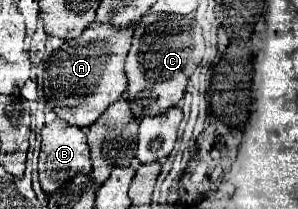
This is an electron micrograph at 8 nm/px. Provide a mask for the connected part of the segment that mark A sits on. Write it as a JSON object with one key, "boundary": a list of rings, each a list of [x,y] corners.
{"boundary":[[[92,24],[80,36],[66,40],[60,50],[56,50],[46,60],[44,72],[44,94],[46,102],[52,106],[56,116],[64,118],[72,126],[90,126],[112,100],[122,96],[128,86],[128,76],[124,72],[126,54],[132,44],[134,26],[130,28],[110,28],[110,24]]]}

